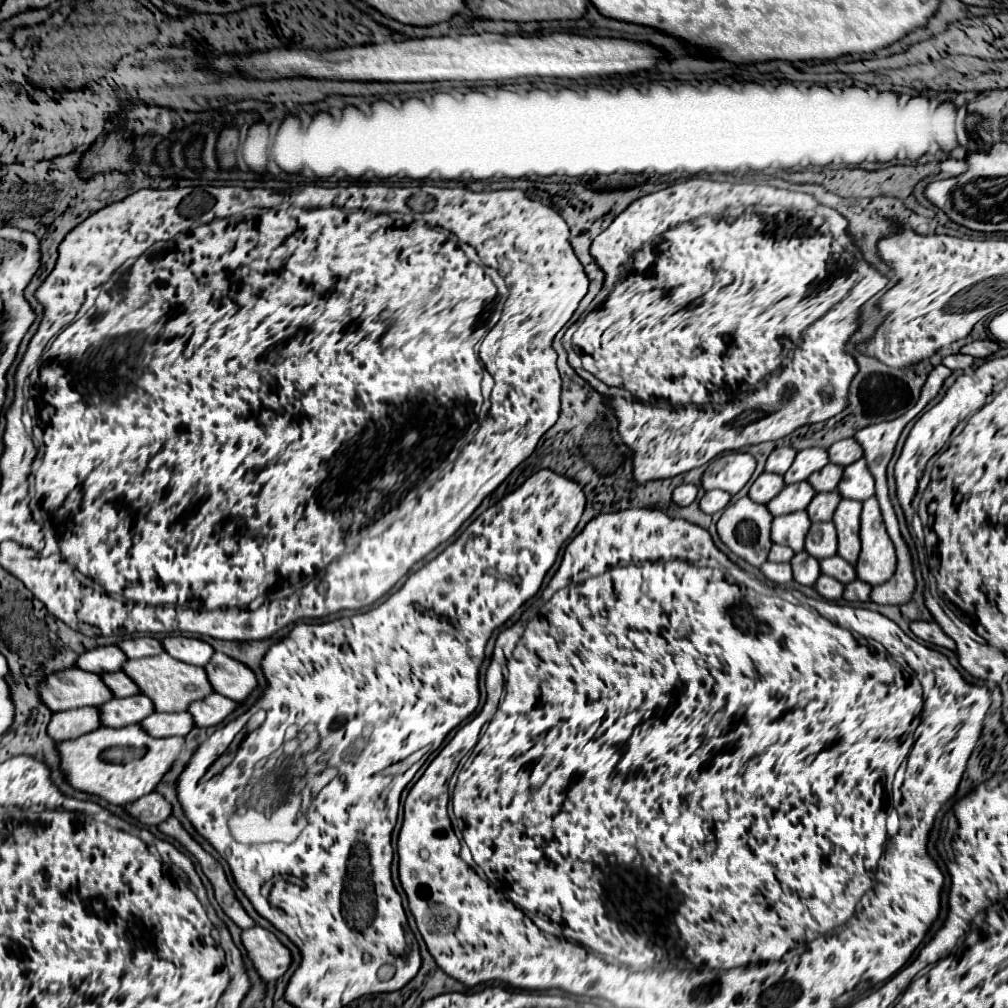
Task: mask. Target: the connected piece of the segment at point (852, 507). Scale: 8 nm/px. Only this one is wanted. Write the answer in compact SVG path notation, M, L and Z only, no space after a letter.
M841 500L839 510L835 512L835 518L833 518L833 522L837 526L837 536L839 536L837 554L843 556L851 564L857 562L859 552L861 552L861 538L859 538L861 510L863 510L863 502Z

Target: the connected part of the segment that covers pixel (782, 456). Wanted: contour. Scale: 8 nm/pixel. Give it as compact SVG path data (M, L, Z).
M779 446L771 452L767 464L765 464L765 472L777 472L777 474L785 474L793 460L797 456L797 450L793 446Z

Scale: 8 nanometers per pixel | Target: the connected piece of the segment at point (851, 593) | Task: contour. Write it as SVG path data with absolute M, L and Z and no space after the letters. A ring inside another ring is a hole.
M855 580L851 584L845 586L845 594L843 598L849 600L849 602L869 602L869 596L871 596L871 584L863 582L863 580Z

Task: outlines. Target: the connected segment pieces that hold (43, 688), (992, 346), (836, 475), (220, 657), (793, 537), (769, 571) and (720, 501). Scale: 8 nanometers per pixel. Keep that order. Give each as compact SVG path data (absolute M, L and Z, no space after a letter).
M71 668L71 670L61 670L51 676L45 677L45 682L37 687L40 698L51 706L53 712L59 710L71 710L71 708L81 708L81 706L101 706L113 698L111 688L103 682L103 678L95 672L85 672L81 668Z
M975 340L961 348L963 354L971 354L975 358L987 358L987 356L995 354L997 350L999 350L999 342L995 342L995 340Z
M827 464L819 472L811 474L807 480L815 488L815 492L833 492L833 490L837 490L837 486L839 486L839 482L843 478L843 470L845 470L843 466Z
M217 652L205 670L211 678L211 684L215 686L215 692L237 702L243 702L257 688L255 672L227 654Z
M805 510L795 512L795 514L777 516L773 522L771 538L773 538L773 542L787 544L795 552L801 552L805 548L805 536L807 536L809 528L811 528L811 520Z
M765 562L761 566L761 572L765 574L767 580L775 584L789 584L793 580L793 570L791 564L787 562Z
M711 490L701 498L701 510L707 514L715 514L723 510L731 500L731 494L725 494L723 490Z

